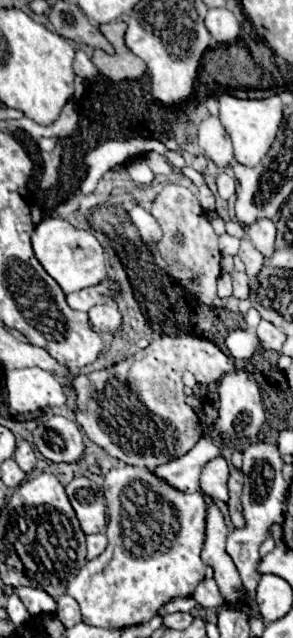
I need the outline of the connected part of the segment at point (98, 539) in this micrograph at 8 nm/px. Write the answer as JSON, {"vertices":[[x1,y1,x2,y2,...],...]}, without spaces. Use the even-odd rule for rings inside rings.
{"vertices":[[92,534,92,536,86,536,86,544,88,544,88,560,92,560,104,552,104,548,108,546,108,540,106,540,106,534]]}

